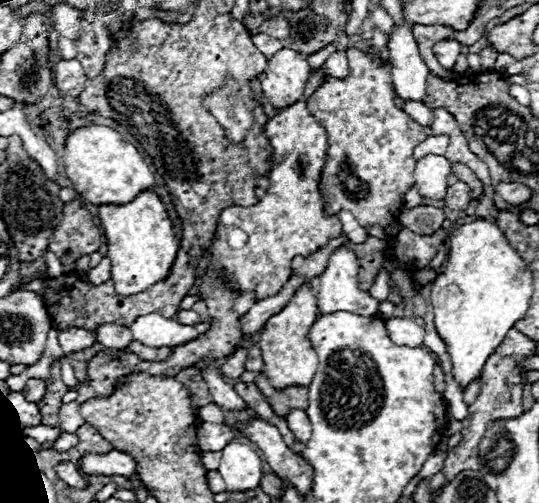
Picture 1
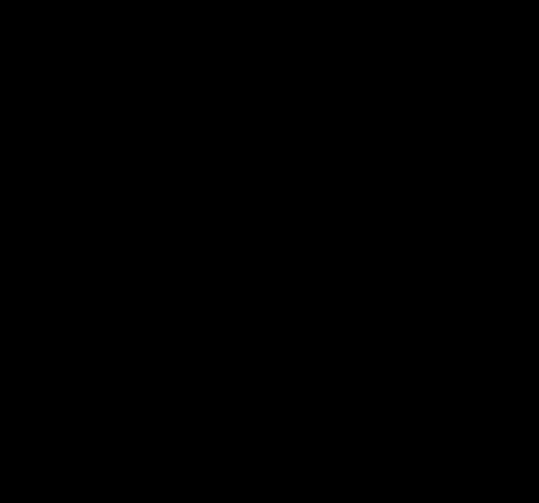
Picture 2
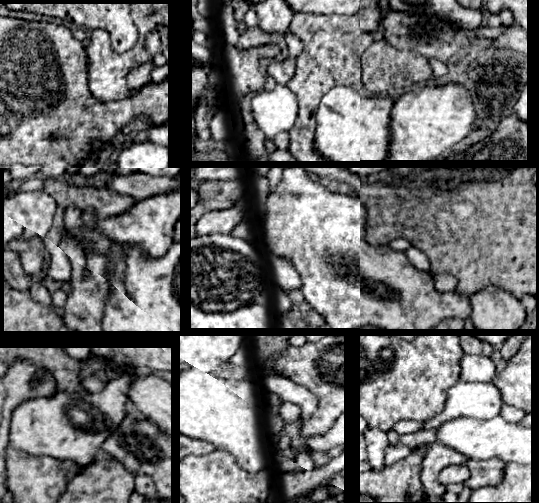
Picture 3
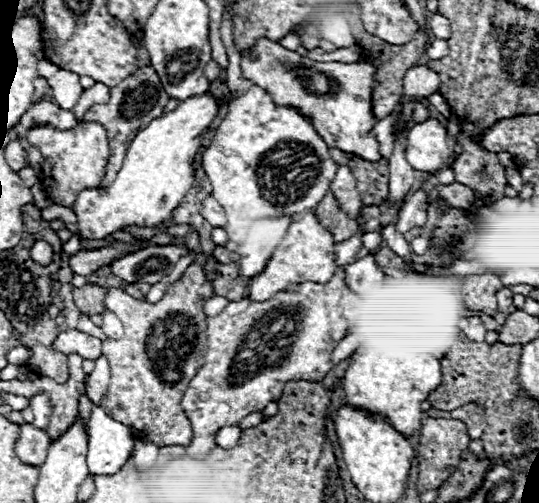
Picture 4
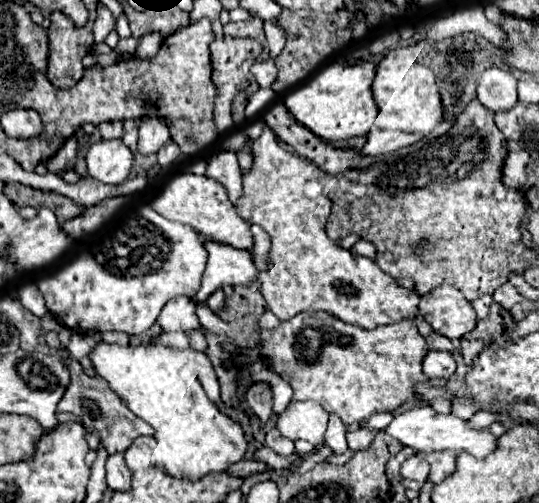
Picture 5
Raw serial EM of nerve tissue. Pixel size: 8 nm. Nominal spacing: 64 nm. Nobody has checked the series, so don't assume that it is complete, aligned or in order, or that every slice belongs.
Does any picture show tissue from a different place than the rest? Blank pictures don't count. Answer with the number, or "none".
none

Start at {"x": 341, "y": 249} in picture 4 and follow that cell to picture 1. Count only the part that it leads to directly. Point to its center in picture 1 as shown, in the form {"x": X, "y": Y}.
{"x": 255, "y": 362}

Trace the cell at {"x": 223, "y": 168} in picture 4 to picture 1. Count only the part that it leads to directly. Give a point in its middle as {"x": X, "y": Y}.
{"x": 376, "y": 415}

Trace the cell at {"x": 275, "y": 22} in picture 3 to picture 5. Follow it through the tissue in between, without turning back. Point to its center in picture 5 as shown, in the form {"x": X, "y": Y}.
{"x": 259, "y": 5}

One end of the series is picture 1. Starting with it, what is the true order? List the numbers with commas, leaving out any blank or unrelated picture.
1, 5, 3, 4

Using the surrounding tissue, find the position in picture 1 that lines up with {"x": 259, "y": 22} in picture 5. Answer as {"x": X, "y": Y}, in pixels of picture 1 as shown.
{"x": 71, "y": 362}

